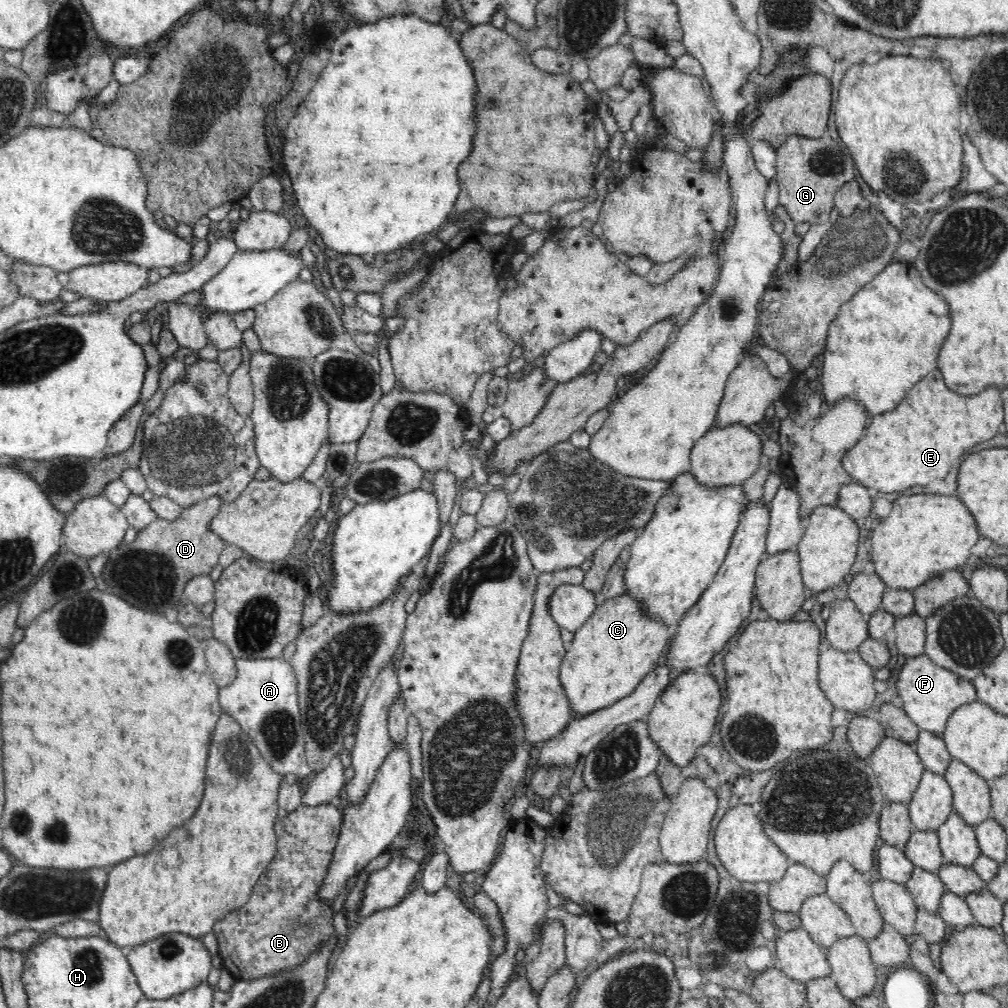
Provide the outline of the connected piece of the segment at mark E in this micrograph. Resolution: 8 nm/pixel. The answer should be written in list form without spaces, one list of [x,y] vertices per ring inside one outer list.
[[[938,370],[922,380],[896,408],[870,416],[866,434],[843,454],[843,470],[866,489],[898,493],[914,486],[926,486],[936,478],[946,478],[952,464],[968,448],[1002,432],[1004,407],[994,386],[974,396],[958,396],[944,386]]]

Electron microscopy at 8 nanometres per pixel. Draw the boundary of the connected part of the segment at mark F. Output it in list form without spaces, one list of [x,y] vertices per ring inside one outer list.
[[[925,654],[901,660],[896,688],[899,694],[897,702],[908,718],[918,728],[939,736],[946,728],[948,717],[954,710],[977,700],[976,689],[970,679],[958,676],[955,672],[934,664]]]

